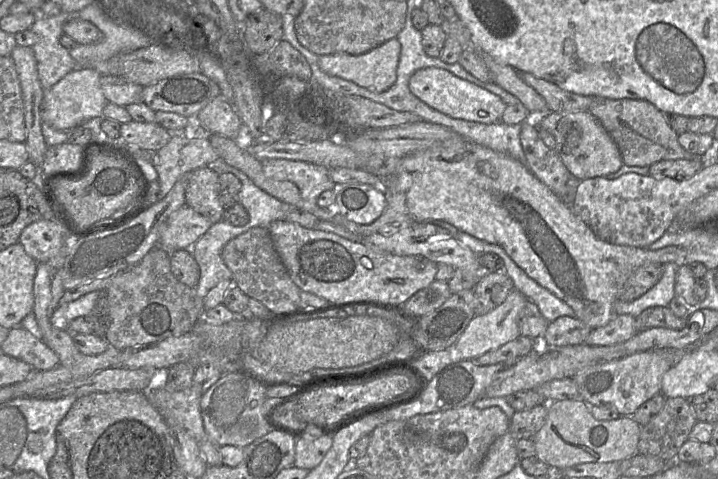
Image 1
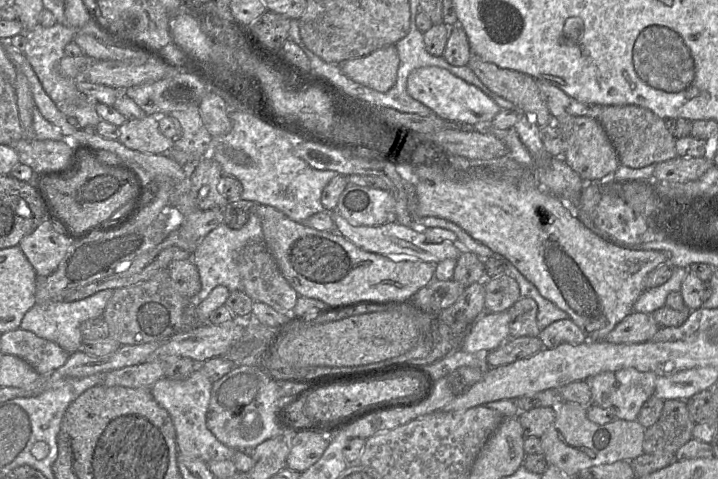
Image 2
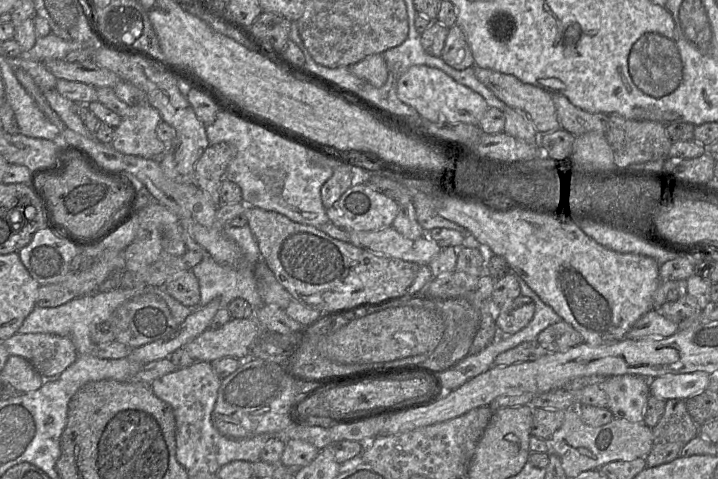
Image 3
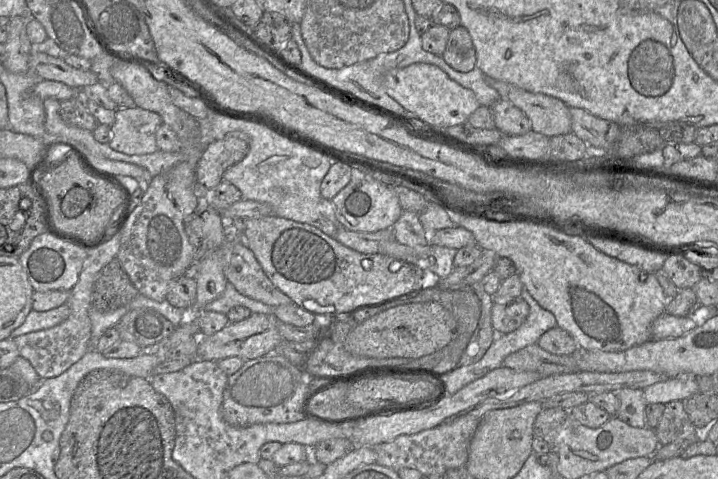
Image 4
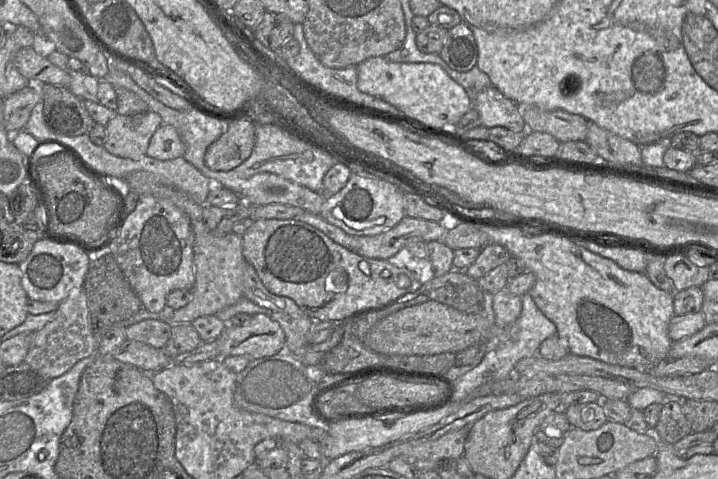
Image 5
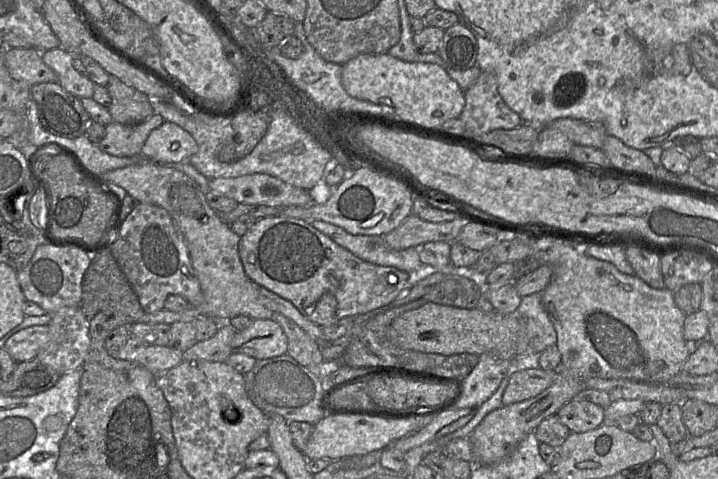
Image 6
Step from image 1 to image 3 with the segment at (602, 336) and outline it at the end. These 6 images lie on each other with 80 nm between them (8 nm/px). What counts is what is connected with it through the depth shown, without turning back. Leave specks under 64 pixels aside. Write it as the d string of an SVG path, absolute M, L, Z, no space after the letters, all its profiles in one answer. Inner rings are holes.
M652 308L635 322L625 338L637 340L648 337L669 337L678 330L678 323L667 319L658 309Z

